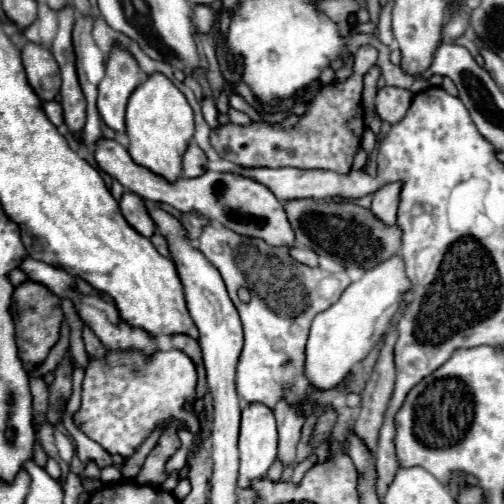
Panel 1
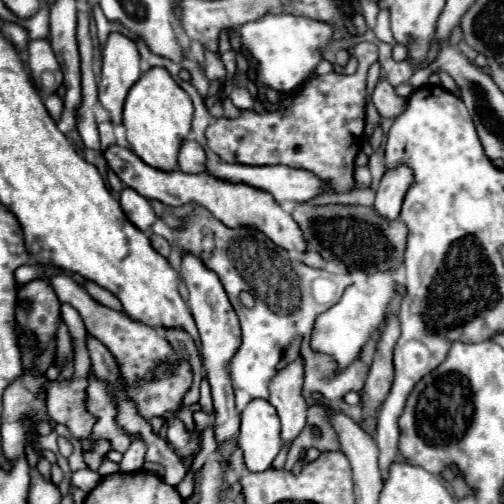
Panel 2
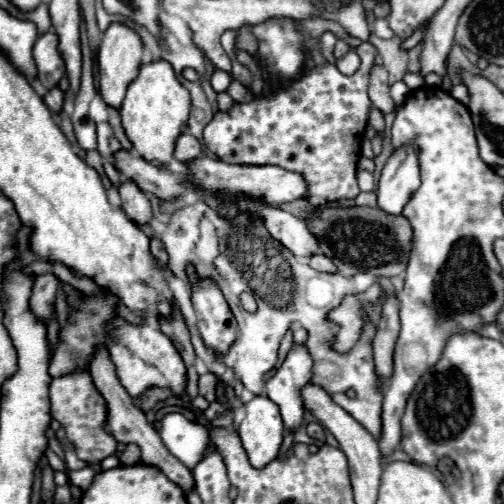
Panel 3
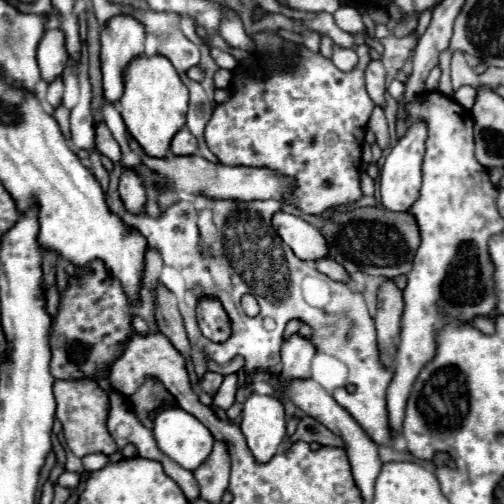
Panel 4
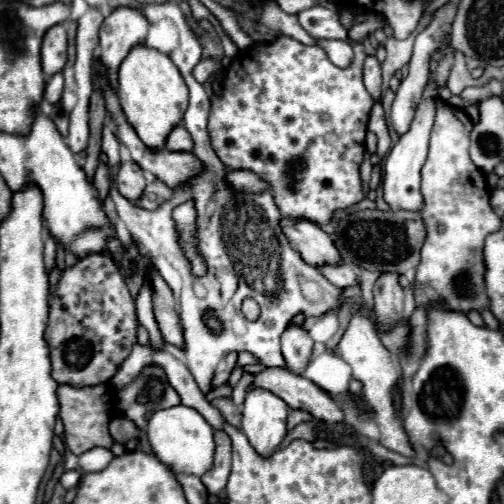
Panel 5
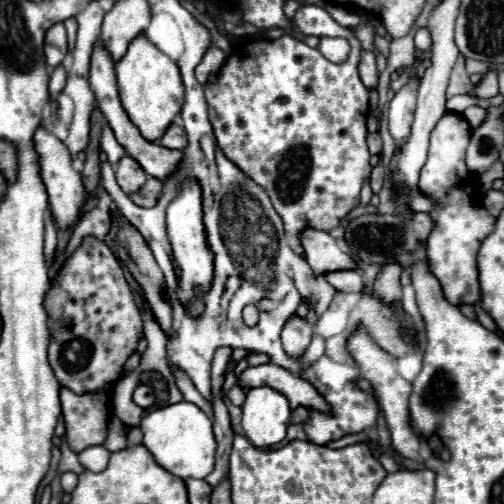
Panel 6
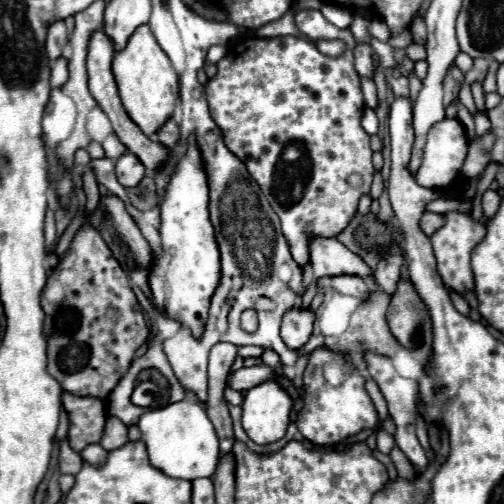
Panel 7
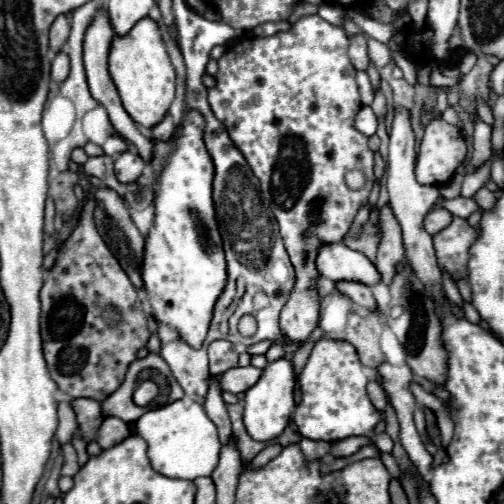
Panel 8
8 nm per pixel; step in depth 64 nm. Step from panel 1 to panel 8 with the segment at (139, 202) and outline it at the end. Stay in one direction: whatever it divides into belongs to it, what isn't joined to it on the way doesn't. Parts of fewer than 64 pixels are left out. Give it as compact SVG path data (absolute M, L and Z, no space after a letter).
M132 150L122 152L122 154L116 158L116 162L114 162L116 178L118 178L120 182L134 182L134 180L142 174L144 166L146 166L146 162L144 162L138 154L134 154Z

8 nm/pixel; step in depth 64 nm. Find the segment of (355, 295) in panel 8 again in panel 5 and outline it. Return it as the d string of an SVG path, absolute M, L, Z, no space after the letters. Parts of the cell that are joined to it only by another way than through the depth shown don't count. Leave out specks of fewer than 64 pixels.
M340 264L340 266L322 266L320 272L338 288L350 288L360 284L358 276L354 272L354 268L350 268L348 264Z

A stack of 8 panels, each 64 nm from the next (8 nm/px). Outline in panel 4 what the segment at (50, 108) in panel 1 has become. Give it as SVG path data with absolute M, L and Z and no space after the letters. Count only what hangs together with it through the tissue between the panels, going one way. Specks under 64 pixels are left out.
M58 76L56 80L52 80L52 82L48 84L46 100L56 108L56 106L60 106L60 102L62 102L62 92L64 92L64 86L62 86L62 78Z

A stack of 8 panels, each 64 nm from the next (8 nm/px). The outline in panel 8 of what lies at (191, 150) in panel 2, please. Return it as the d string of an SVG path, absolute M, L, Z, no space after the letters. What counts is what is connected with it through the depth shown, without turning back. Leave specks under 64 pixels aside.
M166 114L164 120L158 122L158 124L152 128L152 134L154 134L156 140L164 140L164 142L172 140L172 136L176 134L176 126L174 126L174 122L172 122L172 116Z

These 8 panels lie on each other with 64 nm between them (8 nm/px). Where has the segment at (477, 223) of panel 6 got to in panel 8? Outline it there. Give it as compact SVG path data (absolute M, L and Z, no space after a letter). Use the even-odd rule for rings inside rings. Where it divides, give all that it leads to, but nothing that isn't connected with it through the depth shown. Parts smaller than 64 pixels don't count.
M434 118L426 126L426 134L420 146L418 162L416 162L416 180L420 184L440 186L446 184L454 170L466 158L466 144L458 136L458 130L450 124ZM454 218L448 228L434 236L434 248L438 256L438 264L442 270L450 272L454 280L458 276L466 276L468 248L476 240L478 230L470 228L464 218Z

